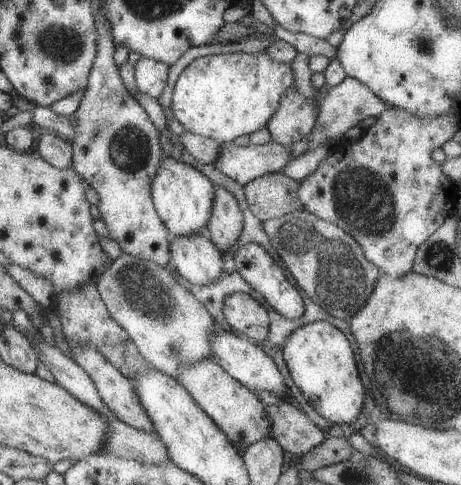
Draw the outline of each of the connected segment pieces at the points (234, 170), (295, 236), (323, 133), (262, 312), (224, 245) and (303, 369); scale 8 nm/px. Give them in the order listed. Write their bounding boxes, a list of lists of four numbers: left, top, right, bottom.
[[213,142,291,186],[262,209,381,322],[307,77,393,149],[222,292,268,345],[204,188,243,253],[282,321,365,424]]

